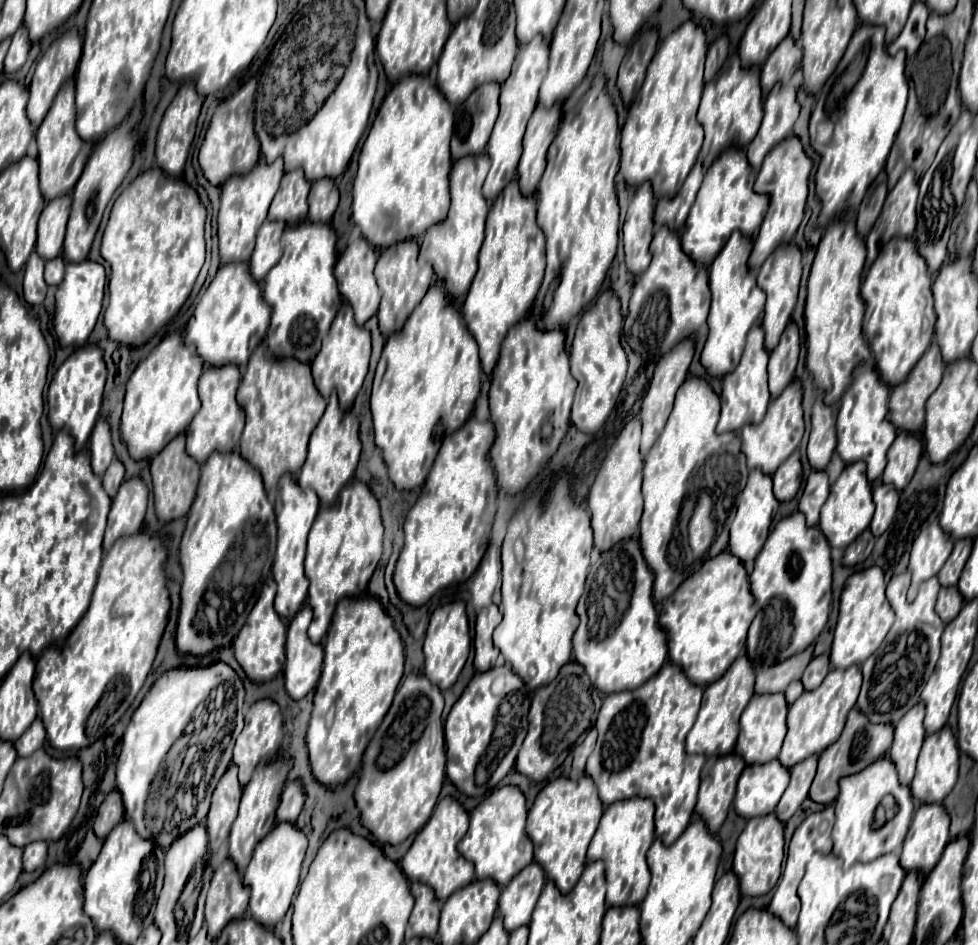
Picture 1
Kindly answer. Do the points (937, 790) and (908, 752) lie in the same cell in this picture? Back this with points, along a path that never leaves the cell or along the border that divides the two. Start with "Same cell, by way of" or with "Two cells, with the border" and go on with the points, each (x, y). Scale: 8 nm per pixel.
Two cells, with the border (909, 785), (912, 783), (912, 780), (914, 779), (918, 754), (921, 752), (921, 747), (927, 733)

